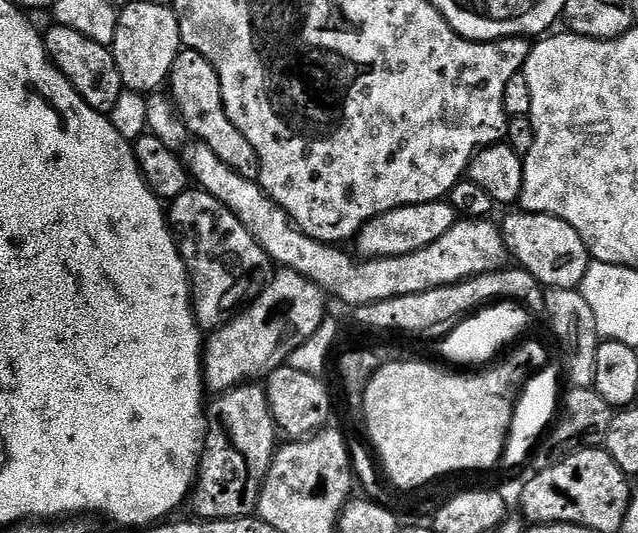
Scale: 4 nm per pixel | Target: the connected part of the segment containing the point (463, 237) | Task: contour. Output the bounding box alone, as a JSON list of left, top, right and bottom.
[181,142,509,309]

